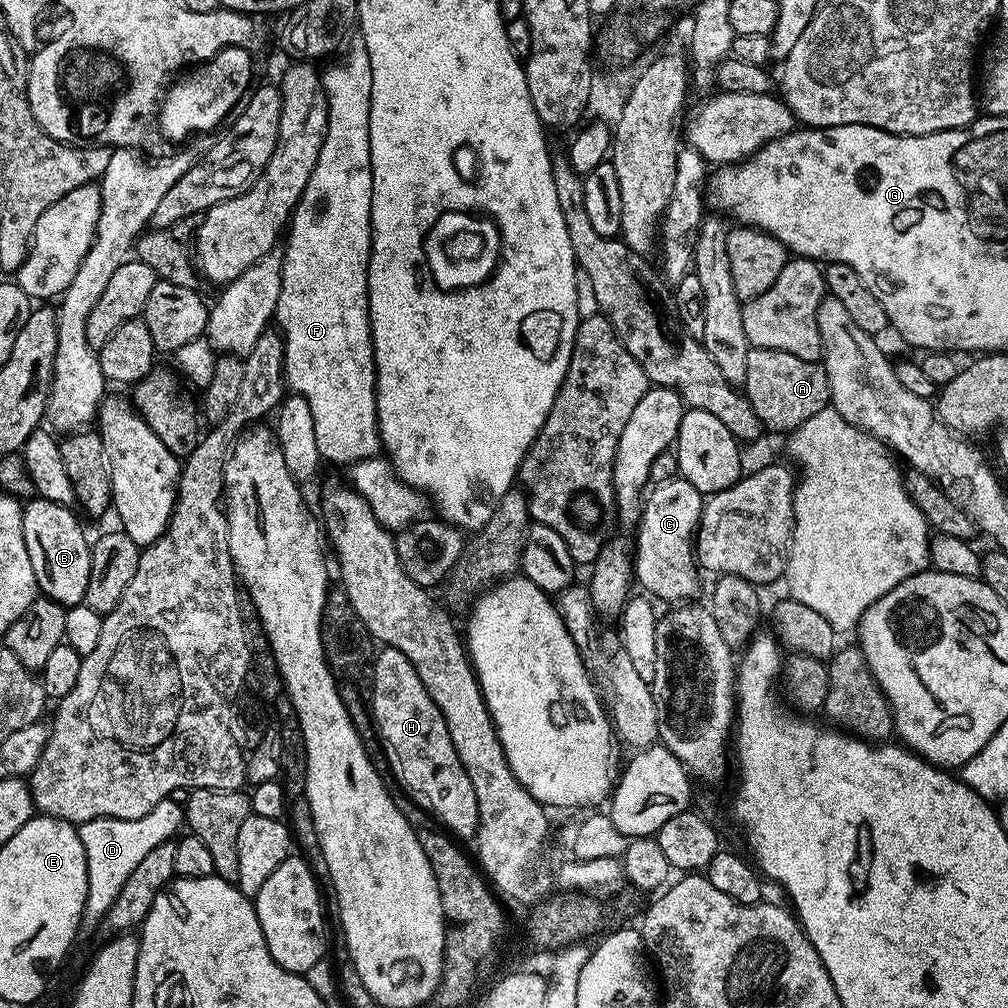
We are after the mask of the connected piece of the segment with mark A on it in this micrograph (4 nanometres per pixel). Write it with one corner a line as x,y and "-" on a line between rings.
749,347
746,354
746,380
742,391
747,396
761,425
772,432
791,434
806,418
814,418
818,410
829,407
828,375
823,363
803,360
782,350

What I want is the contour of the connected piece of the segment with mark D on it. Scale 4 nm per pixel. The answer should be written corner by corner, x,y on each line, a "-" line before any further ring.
169,798
158,802
158,806
150,810
150,814
137,820
101,818
87,820
85,824
79,825
78,831
82,838
82,846
86,850
88,871
87,911
104,913
114,902
114,898
118,898
118,890
126,886
126,878
134,874
134,866
138,866
138,862
142,862
142,858
146,858
146,854
150,854
154,846
169,843
181,831
179,828
182,828
184,823
183,807

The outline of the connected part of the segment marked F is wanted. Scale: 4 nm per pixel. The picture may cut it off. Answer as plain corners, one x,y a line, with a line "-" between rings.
353,39
343,56
341,64
332,64
322,72
328,125
314,174
310,174
310,182
286,232
288,245
282,248
281,294
274,320
280,323
278,328
284,337
284,379
295,395
306,398
310,414
314,414
314,438
318,438
321,457
351,466
373,459
382,445
376,420
376,363
368,317
368,260
372,256
372,71
363,40

